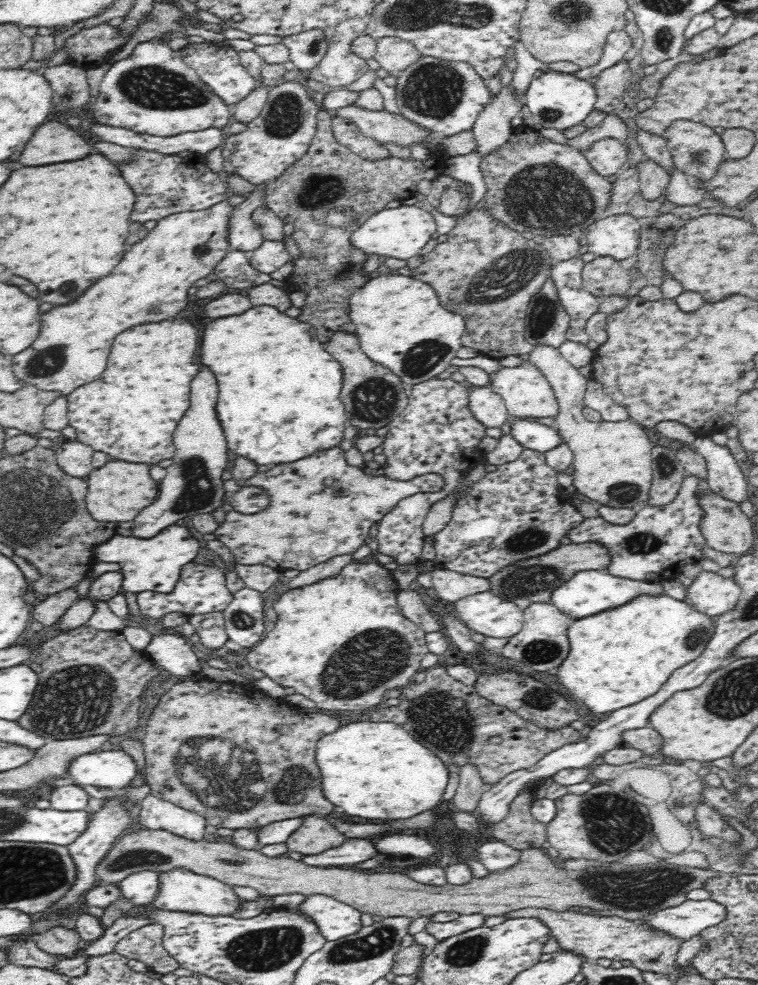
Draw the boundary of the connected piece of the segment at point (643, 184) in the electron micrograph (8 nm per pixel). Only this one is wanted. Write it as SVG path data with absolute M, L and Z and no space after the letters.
M648 158L642 159L637 164L639 172L638 190L648 201L654 201L662 196L670 181L670 175L664 167Z

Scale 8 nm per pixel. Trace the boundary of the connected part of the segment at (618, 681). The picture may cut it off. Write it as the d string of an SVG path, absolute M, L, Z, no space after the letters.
M666 594L664 595L638 595L635 599L629 600L626 604L620 605L616 608L608 609L604 612L594 613L592 616L584 617L583 619L575 619L573 623L568 627L568 640L570 650L568 652L568 660L564 660L564 664L560 664L558 667L558 679L562 680L564 687L568 688L574 697L578 696L582 700L583 704L594 713L606 714L618 710L618 708L624 708L624 706L630 706L634 702L640 702L652 694L656 694L662 684L670 679L670 676L681 667L696 660L702 652L706 649L708 640L712 638L714 634L714 624L711 616L708 616L698 610L694 609L692 605L686 603L686 600L676 600Z

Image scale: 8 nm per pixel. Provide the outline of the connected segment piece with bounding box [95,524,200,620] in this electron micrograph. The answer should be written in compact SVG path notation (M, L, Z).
M168 526L154 538L132 538L132 536L120 536L115 534L106 542L95 548L98 559L103 562L117 562L123 576L120 592L107 601L110 610L123 620L128 618L129 611L121 592L152 591L169 593L174 590L180 578L180 571L189 562L192 562L200 552L200 542L190 534L184 526Z

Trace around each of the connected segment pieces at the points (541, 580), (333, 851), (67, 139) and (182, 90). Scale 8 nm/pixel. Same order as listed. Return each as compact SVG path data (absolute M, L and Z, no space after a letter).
M600 543L560 545L558 548L517 563L509 564L489 578L490 591L502 600L517 604L522 610L535 602L550 602L551 592L570 580L574 574L585 570L606 570L611 563L610 555Z
M346 840L338 848L330 848L322 854L304 855L301 861L308 866L323 867L346 867L356 868L354 864L364 862L368 858L376 856L376 848L370 840Z
M52 117L42 126L38 126L20 154L20 164L44 166L88 156L94 148L90 148L80 134L66 128L64 124L66 123L58 117Z
M158 40L138 44L126 59L112 62L112 66L102 78L99 95L95 97L94 104L90 104L95 122L114 128L127 128L138 134L176 136L206 128L227 130L226 124L230 124L232 118L228 105L214 94L190 65L186 64L181 54Z

